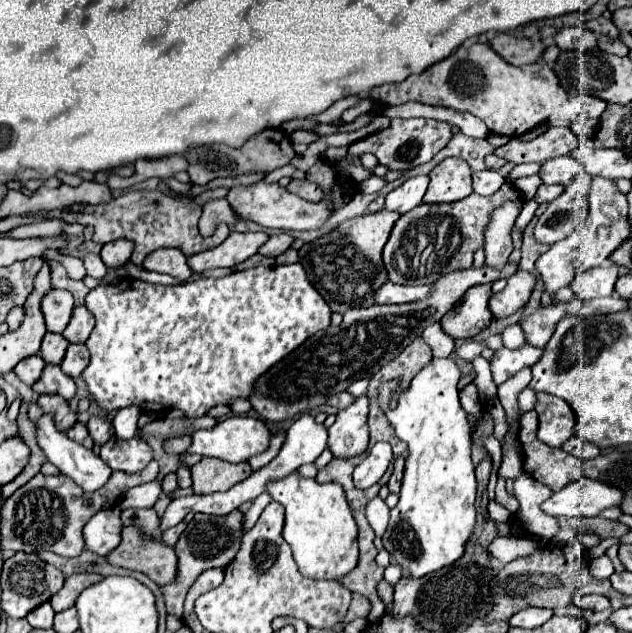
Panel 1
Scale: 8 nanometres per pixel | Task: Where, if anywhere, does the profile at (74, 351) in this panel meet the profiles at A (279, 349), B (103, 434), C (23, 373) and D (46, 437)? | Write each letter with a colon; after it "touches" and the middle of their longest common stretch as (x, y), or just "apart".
A: touches (89, 359)
B: apart
C: apart
D: apart

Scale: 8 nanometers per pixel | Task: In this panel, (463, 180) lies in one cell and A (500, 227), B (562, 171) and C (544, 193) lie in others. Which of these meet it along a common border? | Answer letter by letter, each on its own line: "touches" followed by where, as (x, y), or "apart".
A: apart
B: apart
C: apart

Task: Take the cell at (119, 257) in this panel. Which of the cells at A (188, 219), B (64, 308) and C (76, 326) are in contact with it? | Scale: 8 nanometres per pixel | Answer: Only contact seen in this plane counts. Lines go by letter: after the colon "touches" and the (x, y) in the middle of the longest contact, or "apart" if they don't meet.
A: touches (124, 239)
B: apart
C: apart

